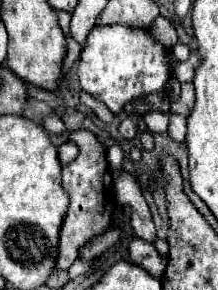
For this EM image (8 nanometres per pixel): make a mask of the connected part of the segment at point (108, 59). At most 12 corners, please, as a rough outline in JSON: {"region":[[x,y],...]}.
{"region":[[94,27],[82,45],[82,91],[120,115],[164,91],[164,47],[144,29]]}

